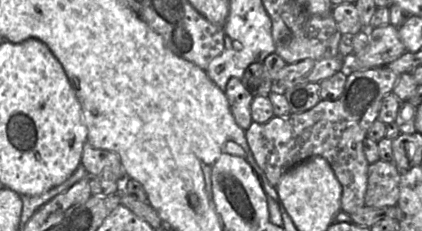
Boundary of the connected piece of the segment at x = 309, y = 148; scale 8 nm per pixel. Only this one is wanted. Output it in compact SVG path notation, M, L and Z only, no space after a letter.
M386 65L352 71L337 99L321 100L302 113L274 116L264 124L253 122L245 130L246 140L269 183L276 187L289 169L311 157L321 156L329 162L342 186L342 214L351 215L364 207L370 164L363 151L363 141L378 118L383 98L392 92L399 76Z

